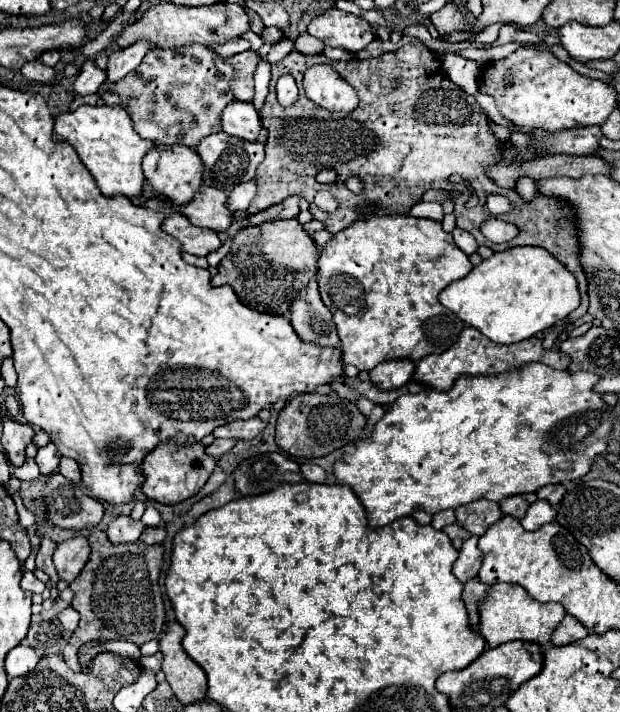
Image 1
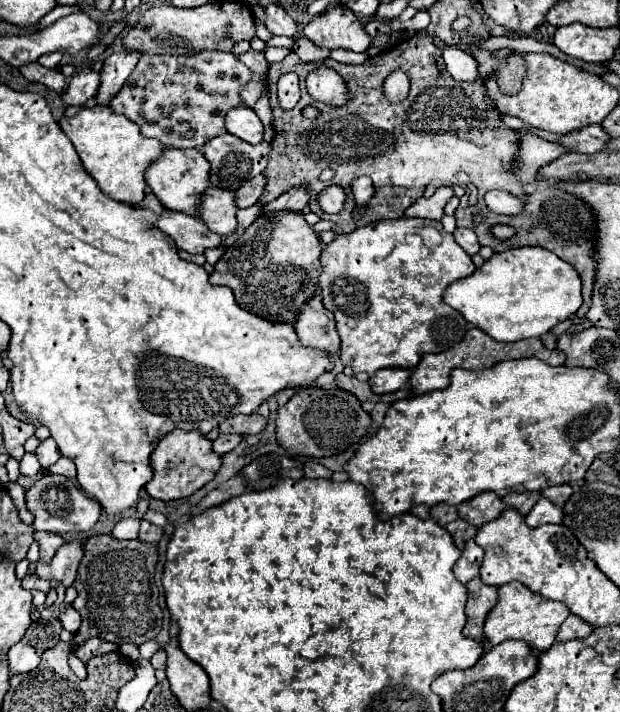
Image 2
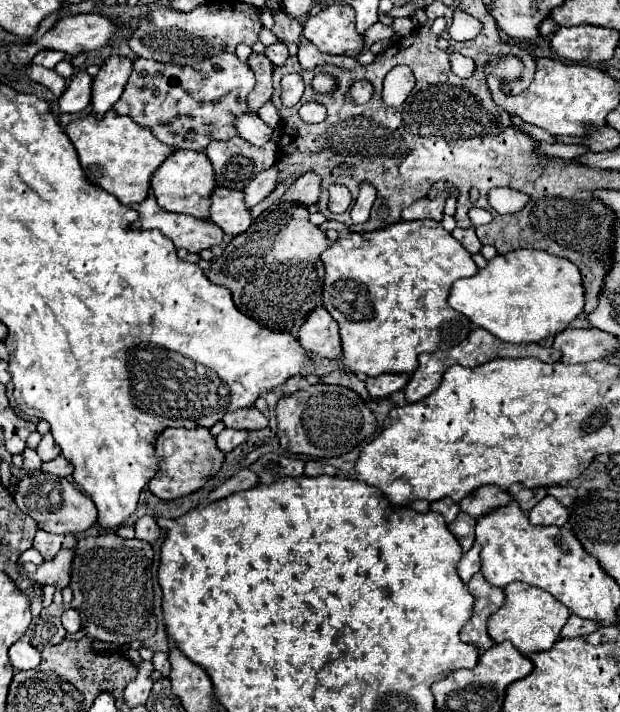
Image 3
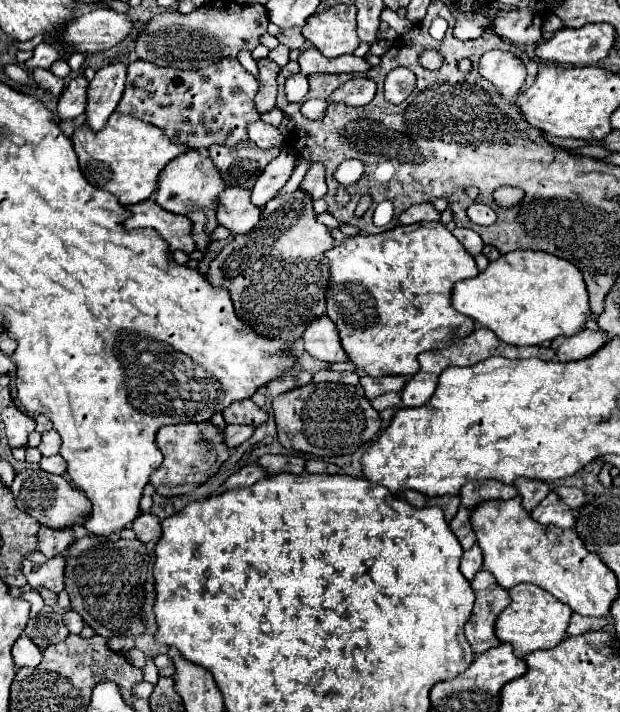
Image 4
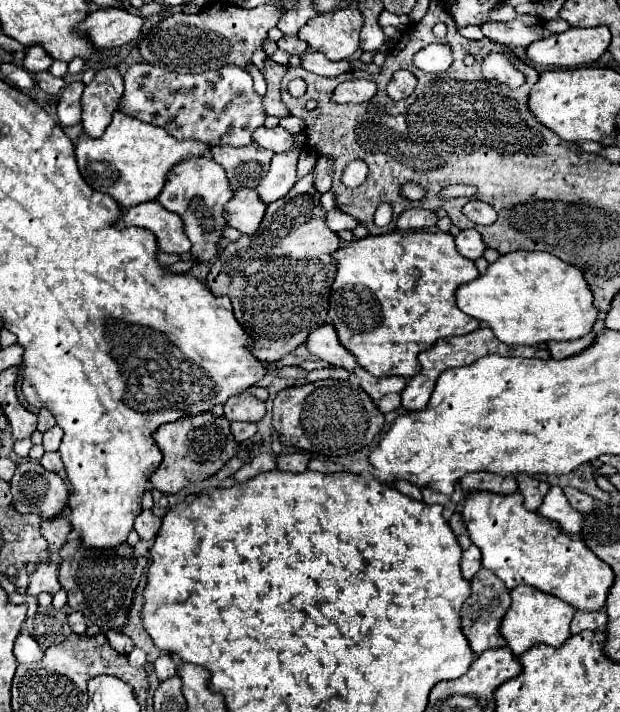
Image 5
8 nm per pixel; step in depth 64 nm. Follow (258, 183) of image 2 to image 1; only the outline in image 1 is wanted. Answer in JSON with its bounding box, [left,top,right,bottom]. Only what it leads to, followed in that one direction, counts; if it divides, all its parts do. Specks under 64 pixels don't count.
[226,180,256,212]

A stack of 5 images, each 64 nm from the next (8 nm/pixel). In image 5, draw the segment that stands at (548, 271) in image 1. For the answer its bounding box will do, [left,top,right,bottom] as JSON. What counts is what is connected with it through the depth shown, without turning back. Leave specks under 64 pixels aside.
[456,252,598,346]

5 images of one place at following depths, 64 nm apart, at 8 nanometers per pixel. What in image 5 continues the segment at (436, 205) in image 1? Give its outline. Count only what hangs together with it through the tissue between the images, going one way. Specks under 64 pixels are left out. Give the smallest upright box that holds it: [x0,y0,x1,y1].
[396,208,438,230]

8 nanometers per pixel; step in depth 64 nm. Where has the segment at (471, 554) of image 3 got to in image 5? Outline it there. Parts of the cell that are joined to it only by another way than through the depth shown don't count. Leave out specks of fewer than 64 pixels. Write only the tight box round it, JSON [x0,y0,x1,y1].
[460,546,482,580]

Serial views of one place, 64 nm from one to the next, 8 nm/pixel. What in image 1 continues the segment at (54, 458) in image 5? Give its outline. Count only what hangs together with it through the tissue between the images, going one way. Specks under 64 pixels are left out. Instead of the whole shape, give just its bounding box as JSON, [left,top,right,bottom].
[58,458,82,484]

